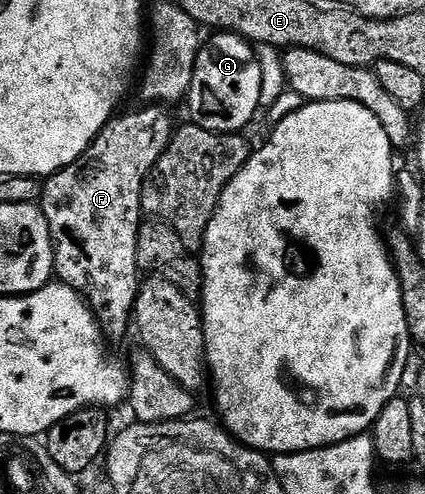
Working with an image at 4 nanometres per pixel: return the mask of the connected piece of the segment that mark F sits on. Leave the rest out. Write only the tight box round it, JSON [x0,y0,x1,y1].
[39,104,175,339]

